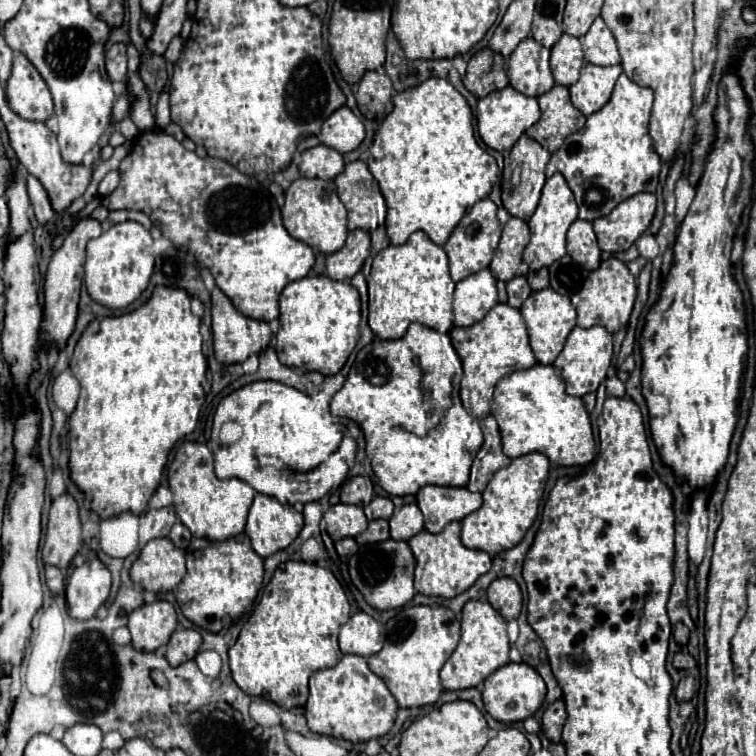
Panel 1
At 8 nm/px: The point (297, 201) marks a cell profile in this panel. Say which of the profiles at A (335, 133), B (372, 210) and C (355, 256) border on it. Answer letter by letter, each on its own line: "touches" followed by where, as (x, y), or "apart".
A: apart
B: touches (343, 205)
C: touches (341, 246)

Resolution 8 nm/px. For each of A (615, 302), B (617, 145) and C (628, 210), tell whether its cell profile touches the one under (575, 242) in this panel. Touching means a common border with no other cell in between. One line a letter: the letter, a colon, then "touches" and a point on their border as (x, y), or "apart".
A: touches (595, 268)
B: touches (585, 220)
C: touches (595, 237)

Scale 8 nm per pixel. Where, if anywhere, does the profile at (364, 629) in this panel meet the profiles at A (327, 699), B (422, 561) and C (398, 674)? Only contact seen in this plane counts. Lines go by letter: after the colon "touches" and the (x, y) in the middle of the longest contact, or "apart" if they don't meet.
A: touches (355, 653)
B: apart
C: touches (383, 642)

